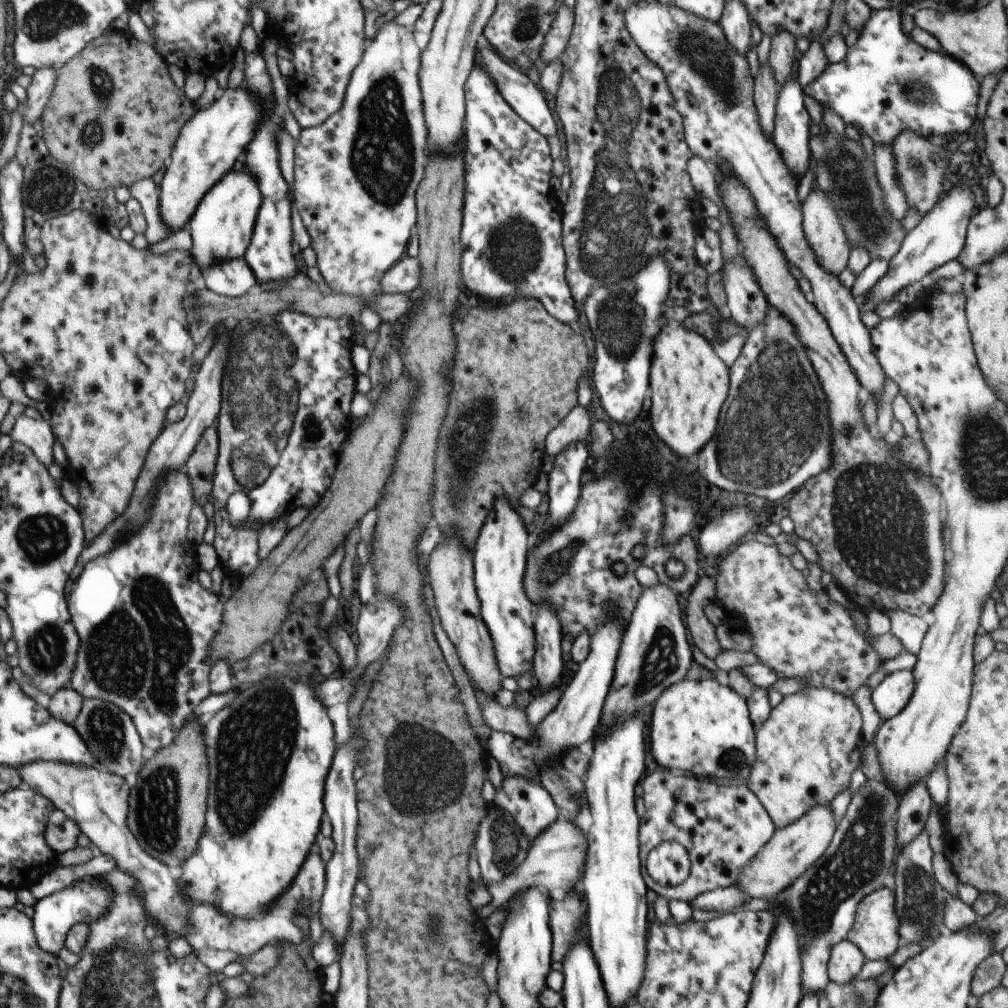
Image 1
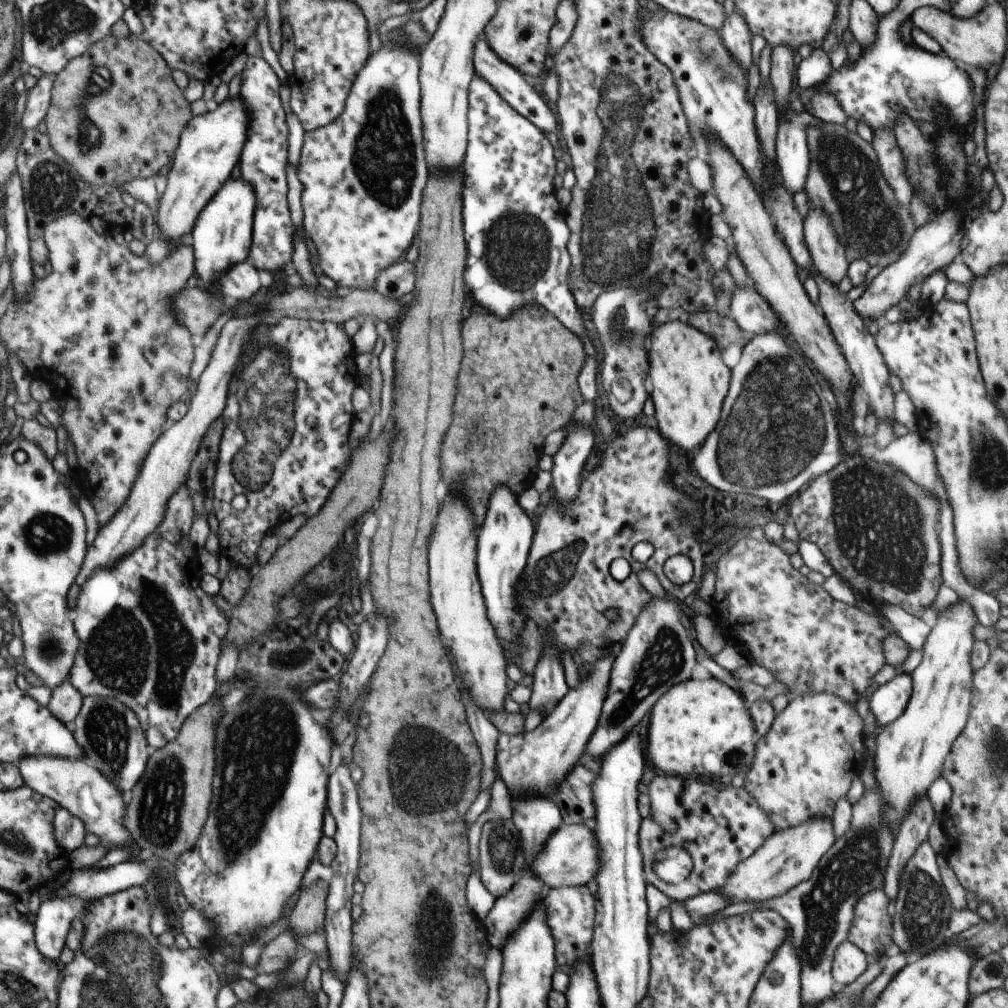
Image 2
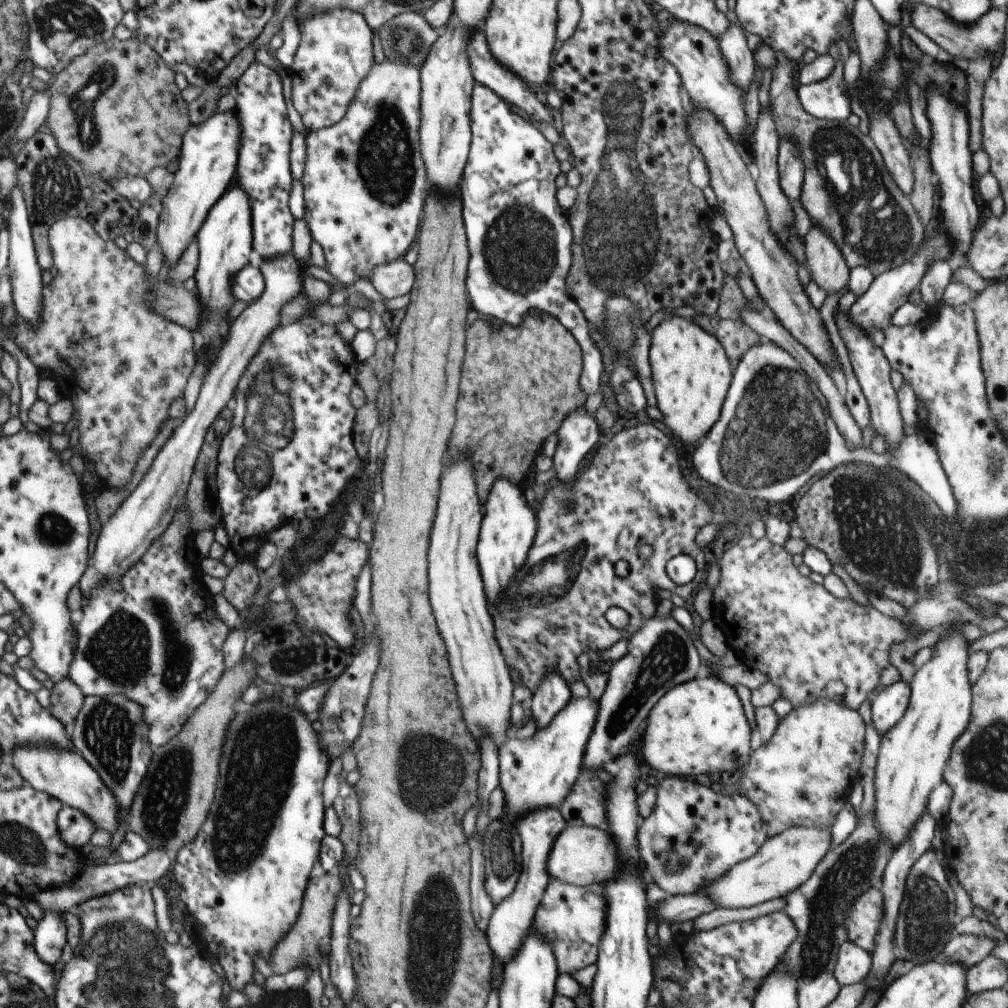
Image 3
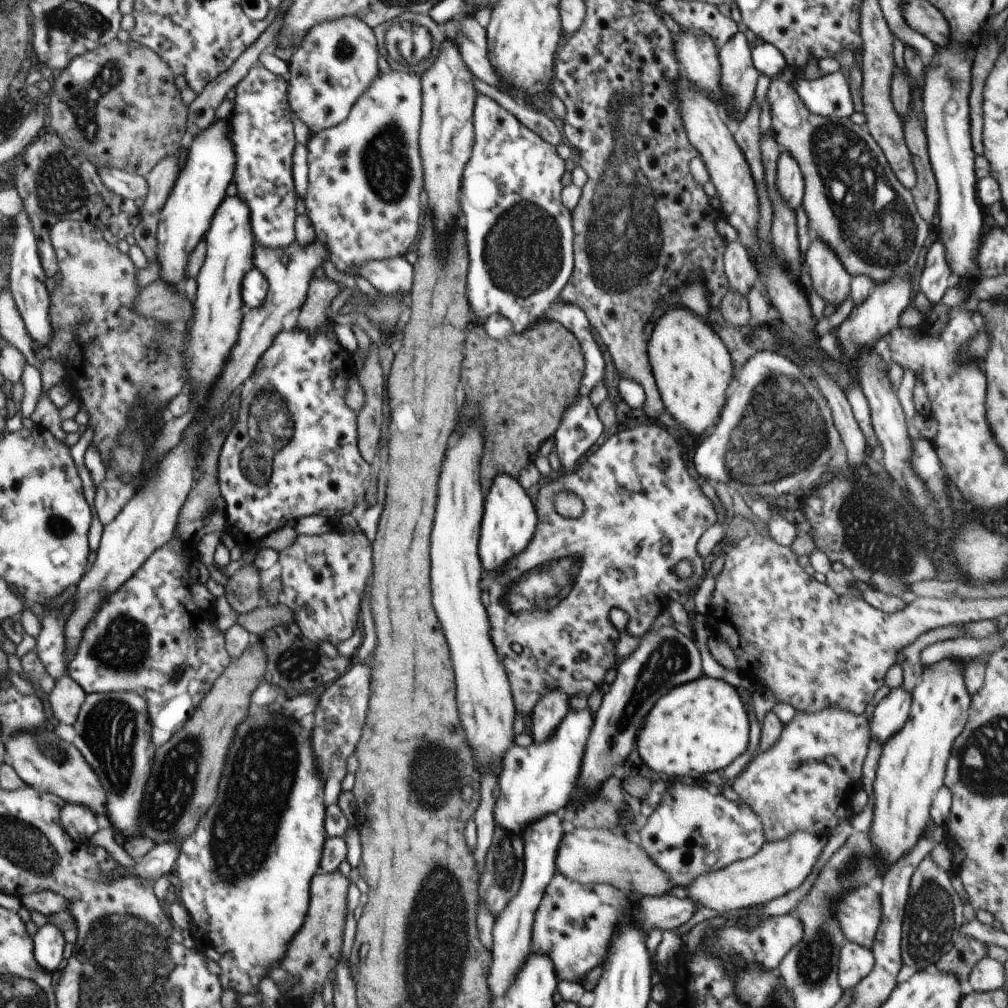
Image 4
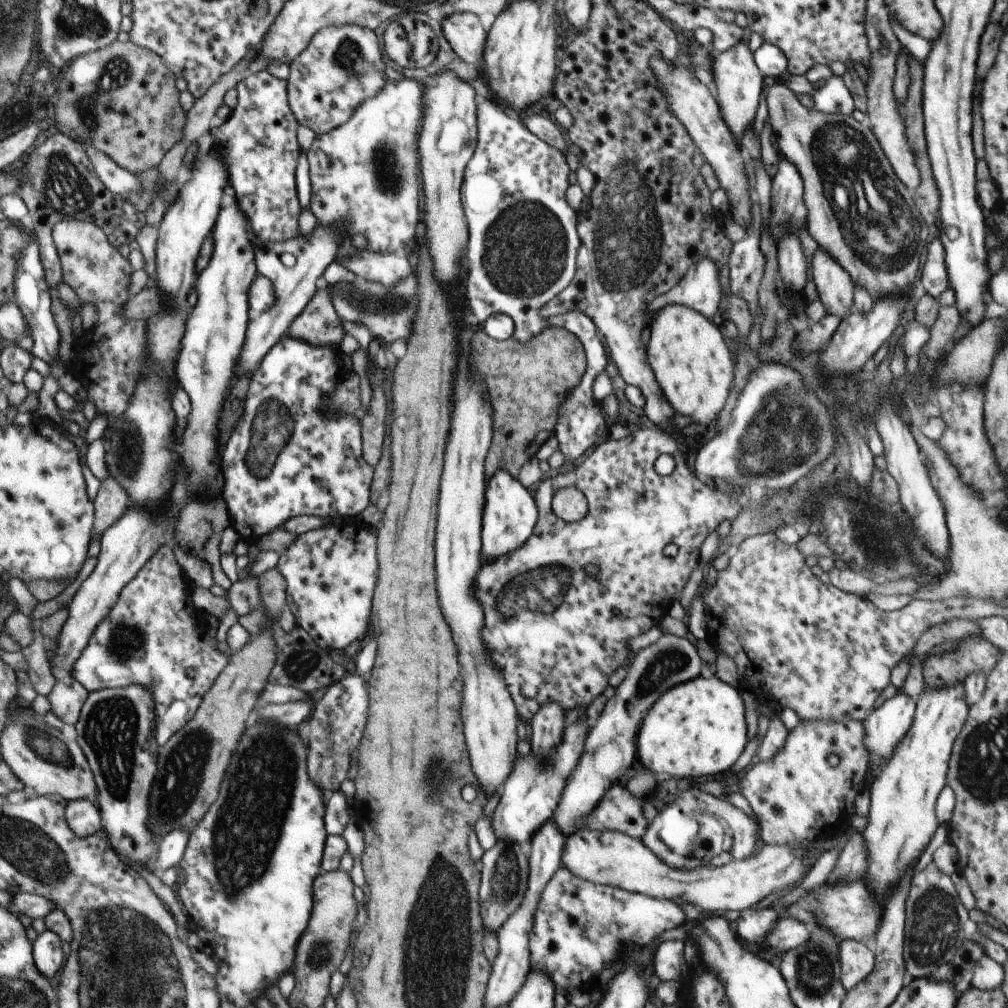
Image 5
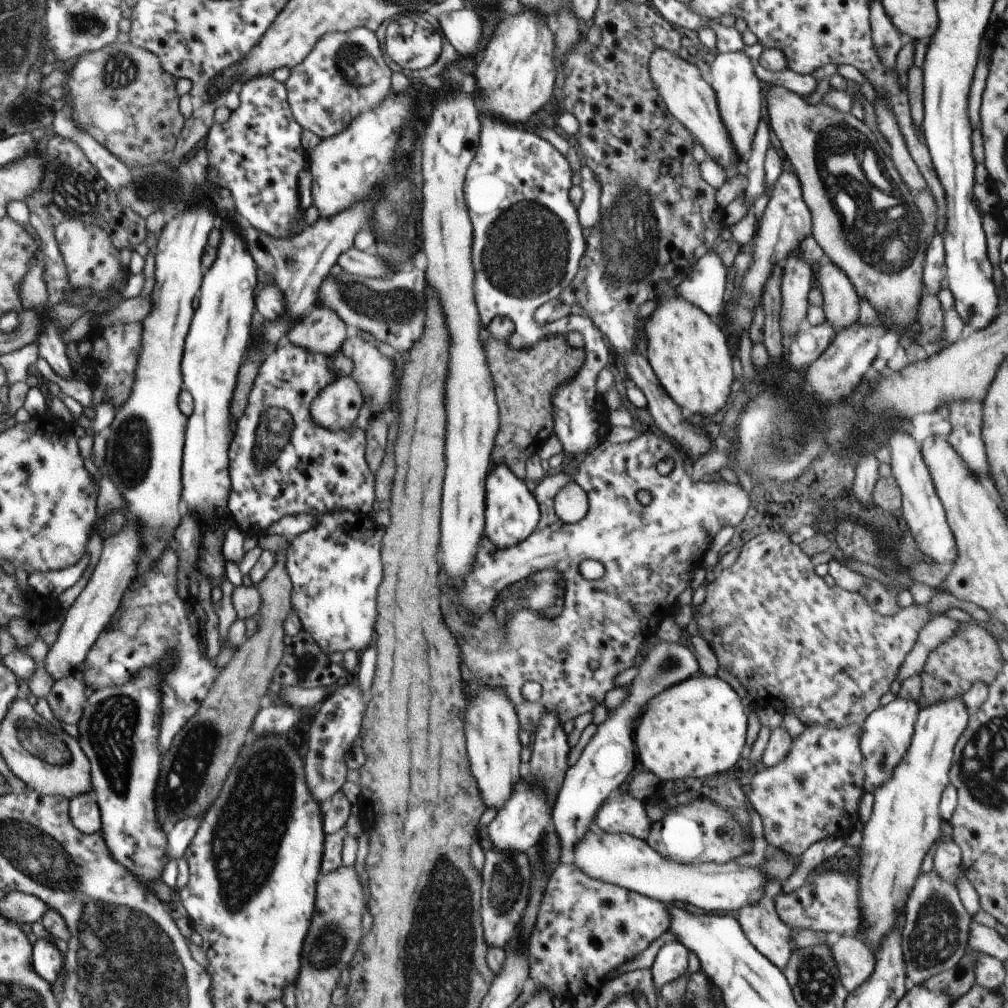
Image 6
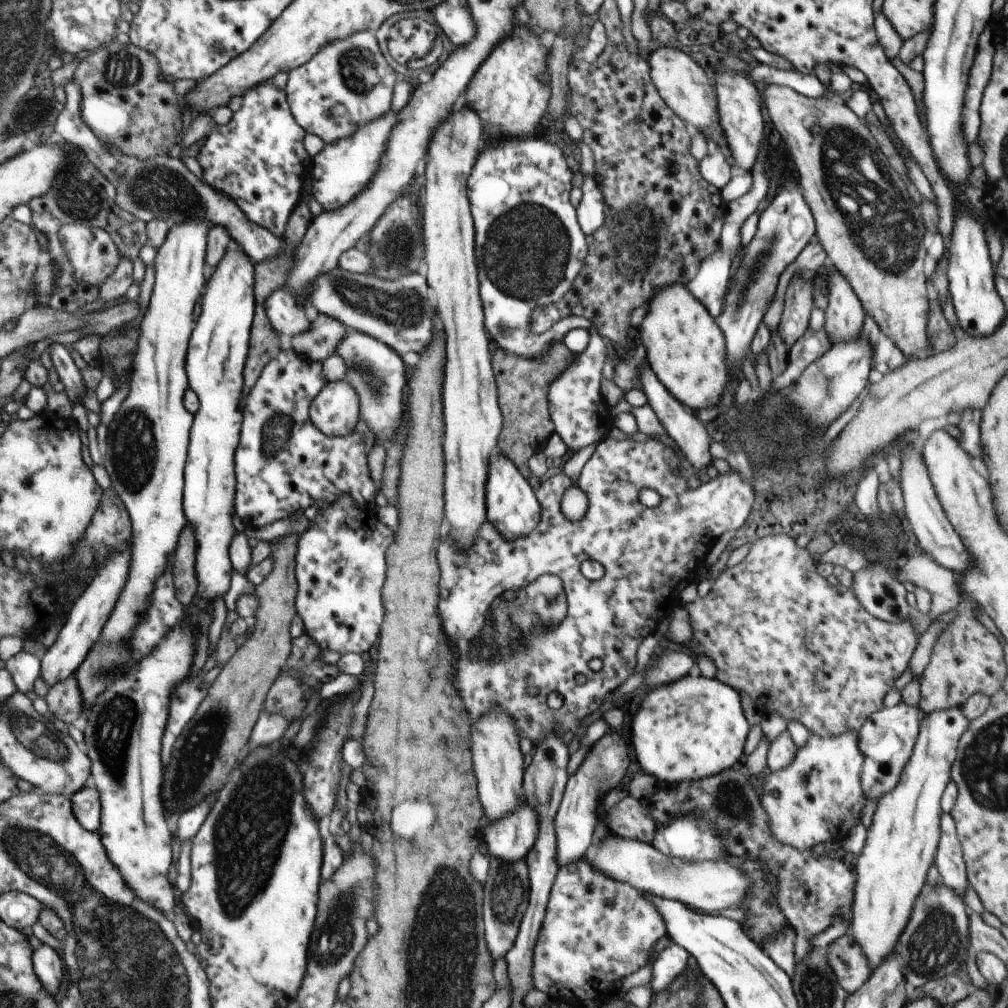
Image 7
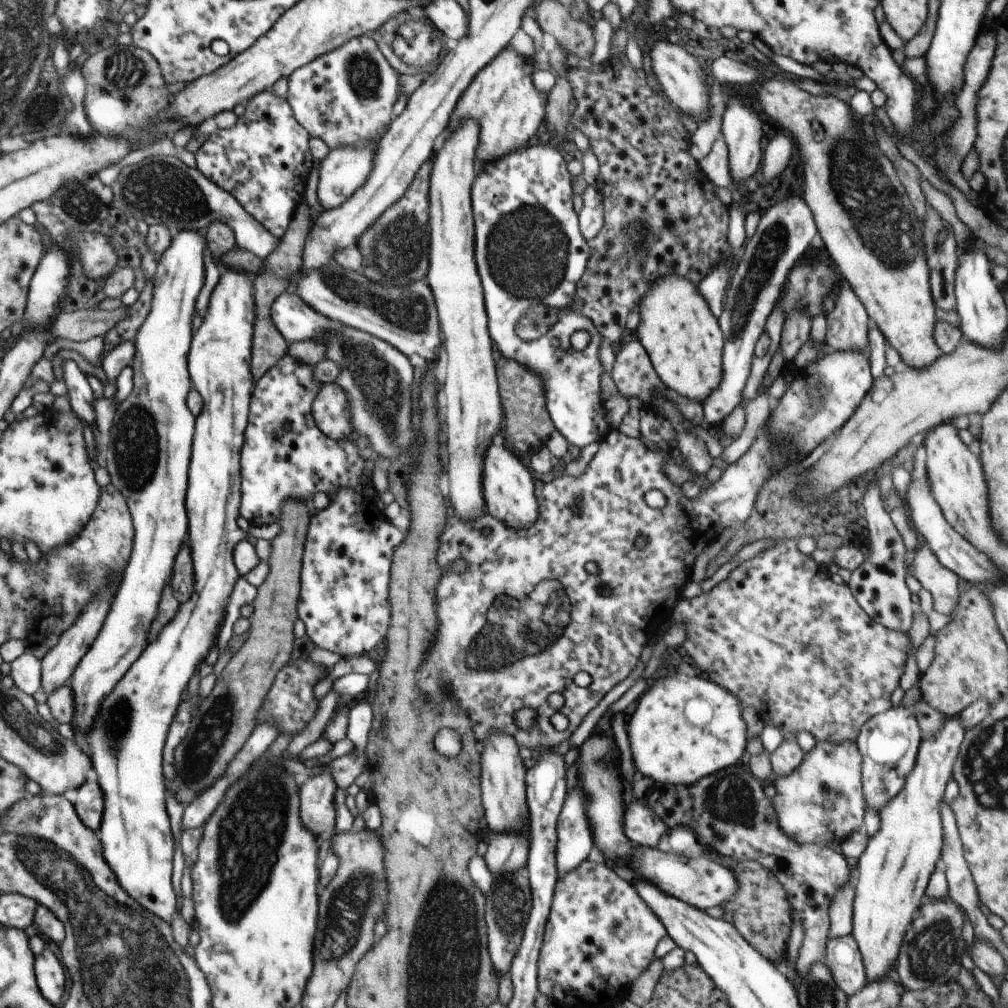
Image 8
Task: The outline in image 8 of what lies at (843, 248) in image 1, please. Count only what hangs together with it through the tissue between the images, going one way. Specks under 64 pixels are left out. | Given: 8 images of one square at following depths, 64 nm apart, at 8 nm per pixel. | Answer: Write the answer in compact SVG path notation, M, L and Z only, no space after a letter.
M838 284L838 296L832 312L826 312L827 331L825 343L831 352L860 352L868 348L868 313L862 301L850 288Z

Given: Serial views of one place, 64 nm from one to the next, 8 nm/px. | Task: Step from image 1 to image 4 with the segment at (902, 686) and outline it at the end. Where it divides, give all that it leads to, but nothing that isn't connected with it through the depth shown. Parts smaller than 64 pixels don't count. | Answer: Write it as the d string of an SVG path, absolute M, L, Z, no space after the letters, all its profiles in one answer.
M902 685L893 688L888 696L876 704L872 718L868 721L868 732L872 740L877 740L883 745L896 736L910 718L912 696L906 692Z

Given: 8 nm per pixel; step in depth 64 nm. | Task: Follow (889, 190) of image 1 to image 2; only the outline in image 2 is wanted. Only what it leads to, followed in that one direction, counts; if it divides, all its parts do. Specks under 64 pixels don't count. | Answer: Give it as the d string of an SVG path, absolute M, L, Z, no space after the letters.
M893 128L874 130L872 144L878 158L876 164L882 170L888 186L894 190L898 204L909 206L913 188L906 178L906 162L904 162Z

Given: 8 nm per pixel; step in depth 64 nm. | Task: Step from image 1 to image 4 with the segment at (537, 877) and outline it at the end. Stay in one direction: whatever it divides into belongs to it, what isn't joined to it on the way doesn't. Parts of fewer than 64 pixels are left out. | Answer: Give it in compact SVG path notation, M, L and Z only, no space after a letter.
M576 828L574 832L564 834L560 848L556 852L556 873L578 884L606 883L618 890L636 892L643 896L664 896L678 893L670 884L670 878L654 864L648 852L637 842L622 834L620 830L588 830Z

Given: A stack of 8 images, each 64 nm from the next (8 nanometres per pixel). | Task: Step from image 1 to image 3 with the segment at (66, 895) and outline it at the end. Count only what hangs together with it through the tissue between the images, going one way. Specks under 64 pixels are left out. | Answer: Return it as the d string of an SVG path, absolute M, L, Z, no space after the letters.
M46 910L44 916L38 920L36 928L35 949L42 962L50 966L58 964L62 948L66 946L66 924L63 916L66 913L58 910Z

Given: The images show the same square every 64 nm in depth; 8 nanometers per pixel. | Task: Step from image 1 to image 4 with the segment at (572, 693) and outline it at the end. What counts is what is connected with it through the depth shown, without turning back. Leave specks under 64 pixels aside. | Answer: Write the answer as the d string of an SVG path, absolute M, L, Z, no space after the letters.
M588 708L578 712L570 710L560 726L556 726L554 734L544 742L533 741L527 748L516 743L510 746L510 750L502 756L502 772L498 781L500 796L495 800L493 810L496 825L520 837L532 822L568 804L568 798L580 776L582 754L592 728L592 720L594 718Z

